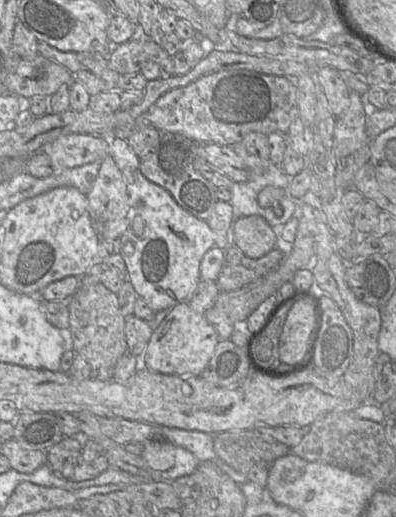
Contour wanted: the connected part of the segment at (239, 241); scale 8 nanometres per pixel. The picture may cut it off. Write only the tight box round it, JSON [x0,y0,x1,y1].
[233,215,281,259]

